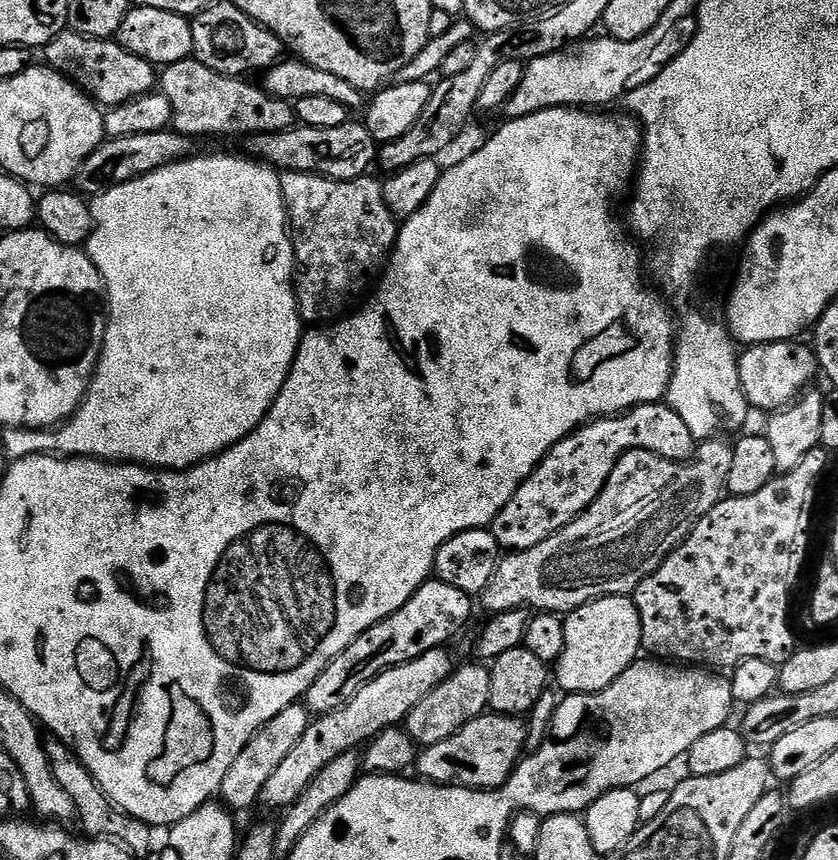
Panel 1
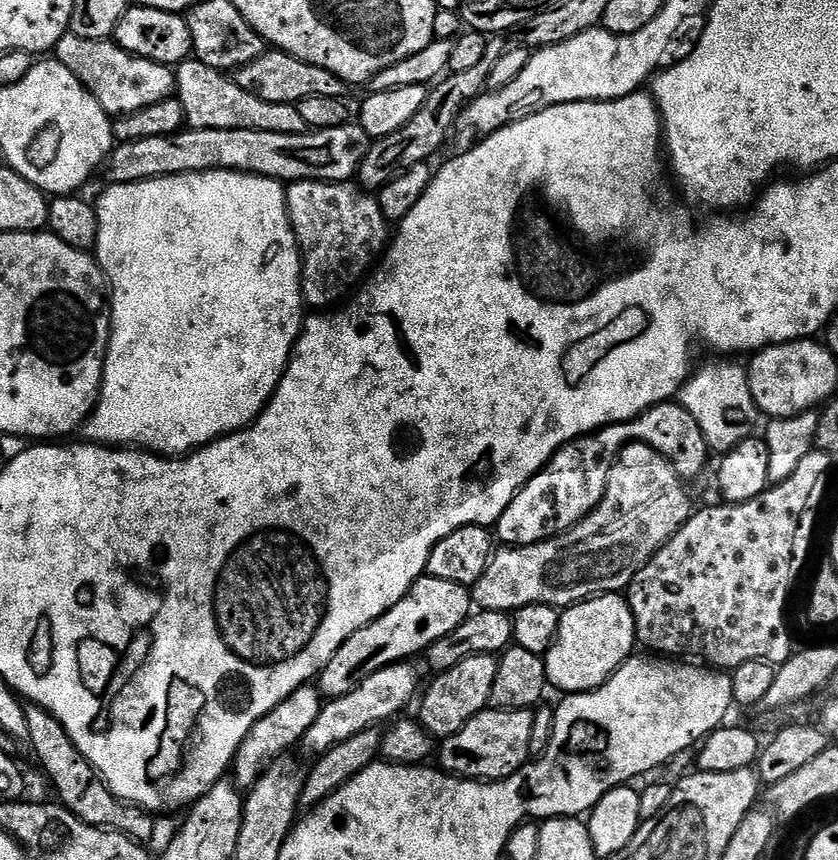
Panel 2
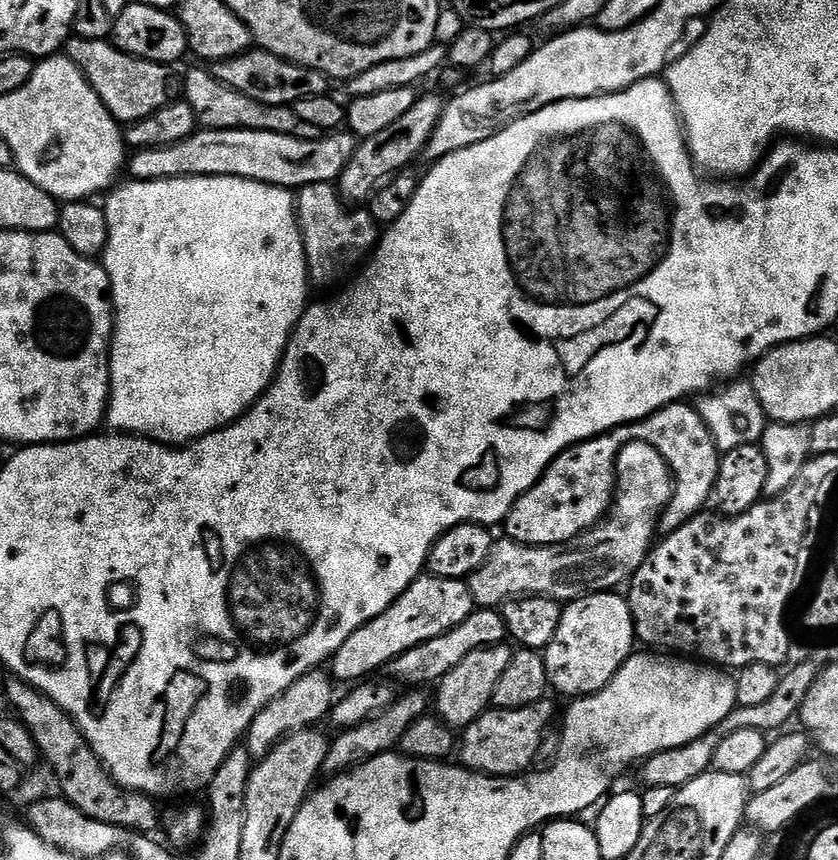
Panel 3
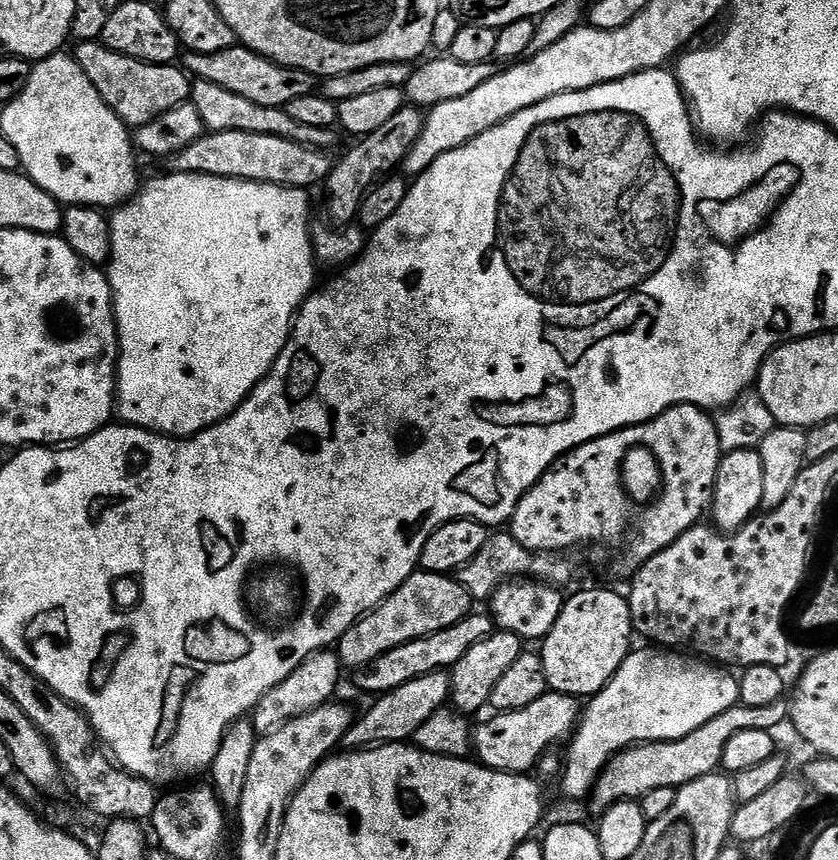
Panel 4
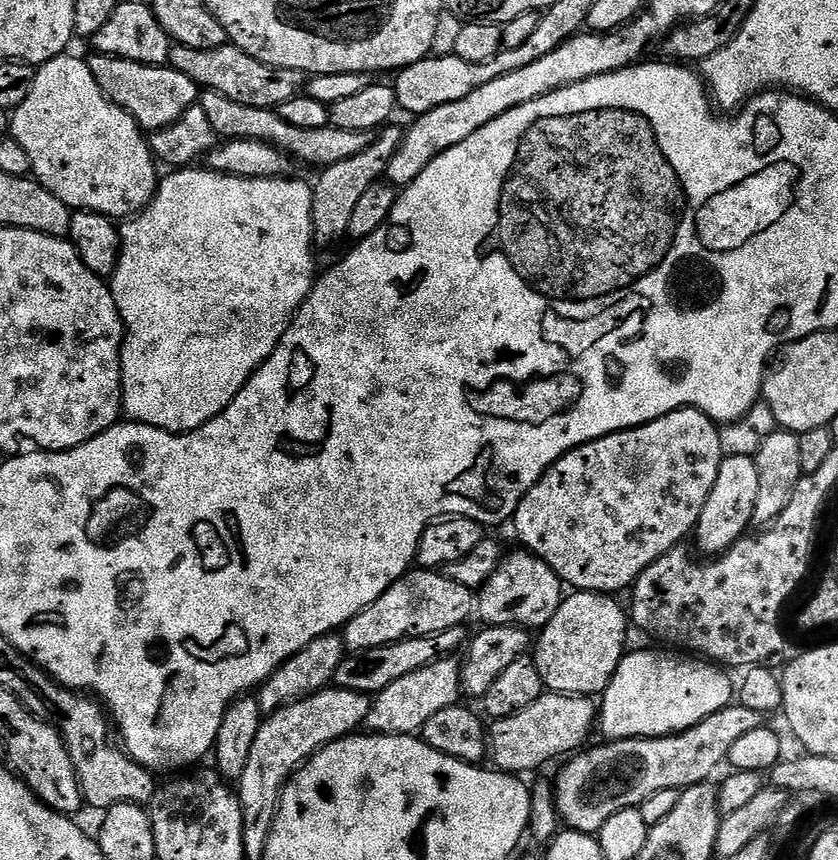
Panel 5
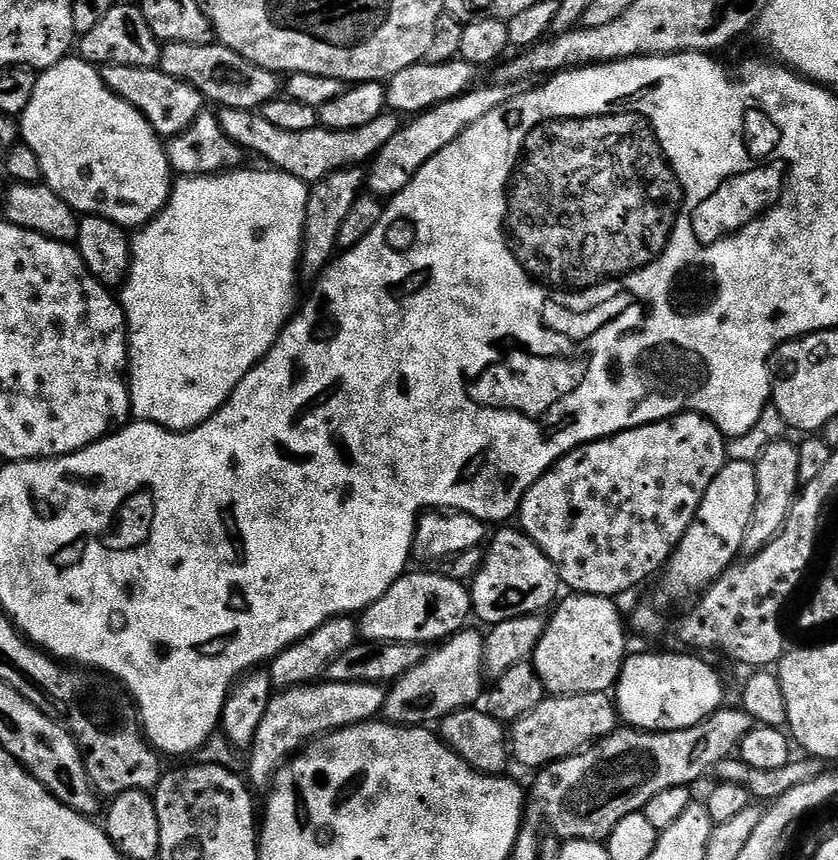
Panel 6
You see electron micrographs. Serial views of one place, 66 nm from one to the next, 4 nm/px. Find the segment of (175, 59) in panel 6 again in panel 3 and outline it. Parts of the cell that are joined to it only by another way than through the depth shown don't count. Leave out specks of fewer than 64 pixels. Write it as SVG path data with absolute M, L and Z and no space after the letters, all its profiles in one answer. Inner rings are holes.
M256 46L234 58L217 60L210 71L214 79L230 86L230 90L238 90L238 94L246 94L246 98L254 98L254 102L262 102L266 106L282 106L287 108L297 104L302 98L329 95L329 77L316 68L307 68L289 60L278 58L278 54L265 52Z

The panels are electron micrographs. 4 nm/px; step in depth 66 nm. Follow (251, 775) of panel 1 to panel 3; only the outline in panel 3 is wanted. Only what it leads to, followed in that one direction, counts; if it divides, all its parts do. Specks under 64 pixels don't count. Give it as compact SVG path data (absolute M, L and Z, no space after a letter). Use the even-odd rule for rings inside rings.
M313 670L300 676L293 682L286 691L278 694L269 704L261 710L254 718L254 722L246 733L246 749L249 757L259 758L264 756L285 736L292 732L297 732L303 728L319 725L320 719L327 717L331 713L334 703L332 696L332 684L329 673L324 670Z

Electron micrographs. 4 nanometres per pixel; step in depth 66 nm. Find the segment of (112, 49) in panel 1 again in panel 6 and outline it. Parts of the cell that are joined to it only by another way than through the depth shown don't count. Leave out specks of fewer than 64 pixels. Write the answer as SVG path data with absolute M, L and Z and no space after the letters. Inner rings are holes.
M113 64L101 67L101 76L109 89L118 98L130 102L134 110L138 110L150 122L150 126L162 138L181 136L187 128L198 118L198 114L206 111L204 95L190 82L182 82L178 78L170 78L158 66L154 68L135 68L134 66L114 66Z

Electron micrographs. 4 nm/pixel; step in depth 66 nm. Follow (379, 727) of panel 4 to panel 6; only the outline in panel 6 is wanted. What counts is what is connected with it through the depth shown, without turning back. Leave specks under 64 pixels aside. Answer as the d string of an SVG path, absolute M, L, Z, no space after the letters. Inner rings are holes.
M461 630L433 647L421 664L414 666L387 689L382 713L387 723L424 726L429 723L427 720L439 722L451 712L471 708L479 701L486 687L484 636L468 631Z

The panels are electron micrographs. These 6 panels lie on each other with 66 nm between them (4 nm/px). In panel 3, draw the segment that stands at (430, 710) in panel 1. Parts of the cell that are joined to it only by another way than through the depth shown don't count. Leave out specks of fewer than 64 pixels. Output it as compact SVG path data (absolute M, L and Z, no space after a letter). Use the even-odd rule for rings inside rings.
M507 643L495 644L482 650L466 654L454 670L447 672L435 685L434 712L449 728L463 730L469 728L482 713L489 711L494 694L494 685L502 678L503 671L510 664L513 649Z

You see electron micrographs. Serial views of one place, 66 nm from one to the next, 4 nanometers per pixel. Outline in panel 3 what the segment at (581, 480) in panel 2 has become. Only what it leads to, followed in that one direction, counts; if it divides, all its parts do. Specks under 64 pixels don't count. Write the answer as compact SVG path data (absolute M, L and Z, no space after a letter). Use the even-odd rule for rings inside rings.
M688 402L667 404L665 408L659 408L653 416L647 416L644 420L638 420L635 424L624 424L621 428L612 428L601 436L595 436L593 440L583 440L560 455L555 456L548 469L540 476L540 481L516 499L516 504L508 511L506 521L507 539L517 540L519 544L539 546L542 544L565 544L573 540L582 532L587 532L601 520L609 515L614 499L616 486L616 459L618 454L631 440L641 440L652 444L658 454L667 462L672 473L672 501L662 513L662 528L665 533L673 532L681 528L690 518L701 515L704 508L713 499L716 490L716 479L720 469L720 457L722 455L717 448L706 422L701 418L699 411L692 408Z

